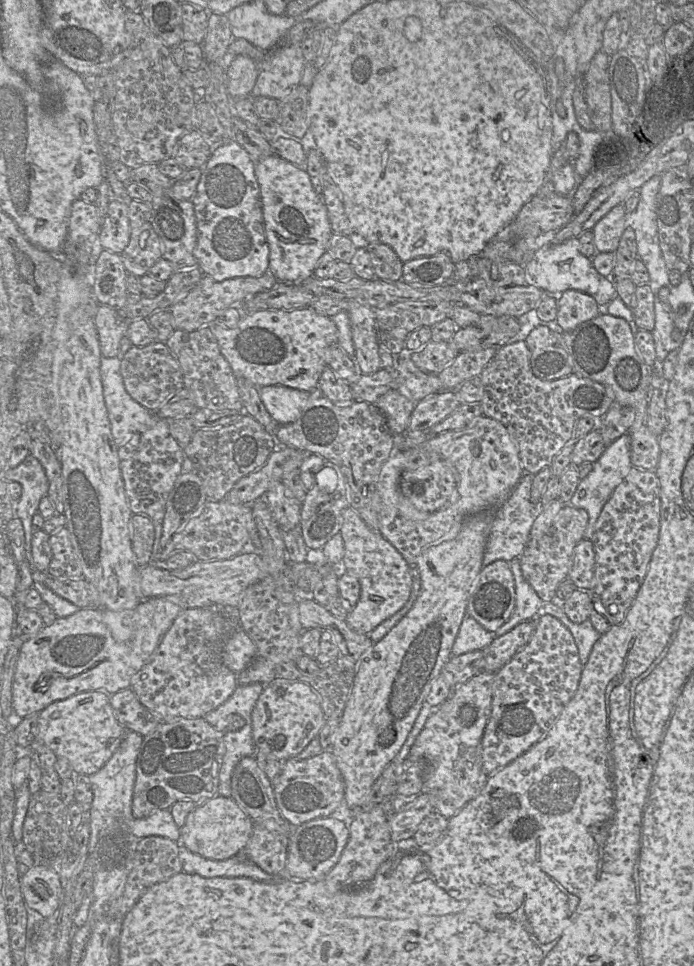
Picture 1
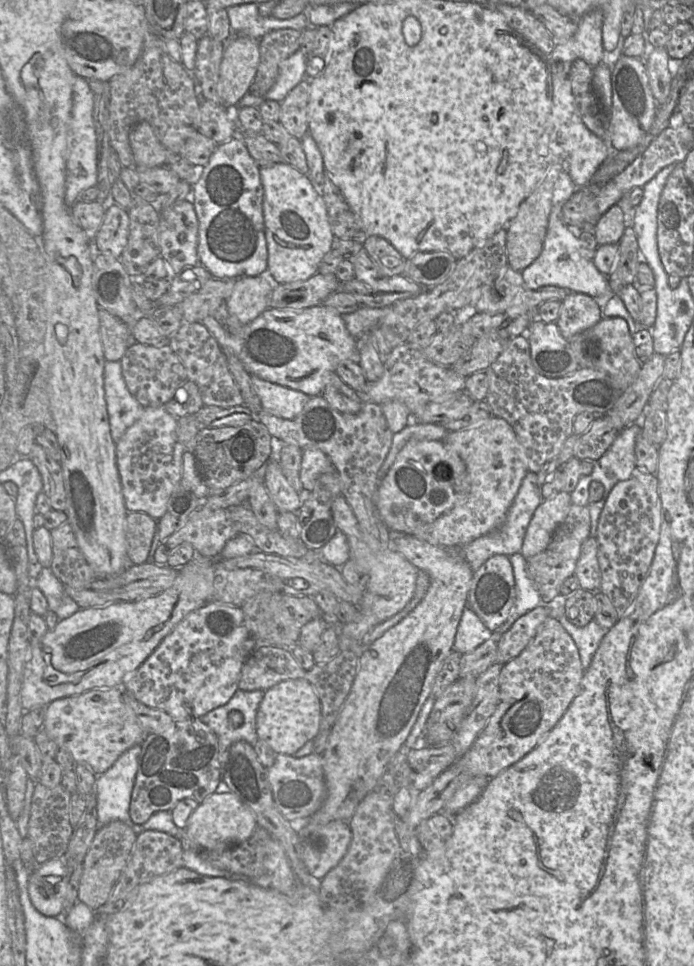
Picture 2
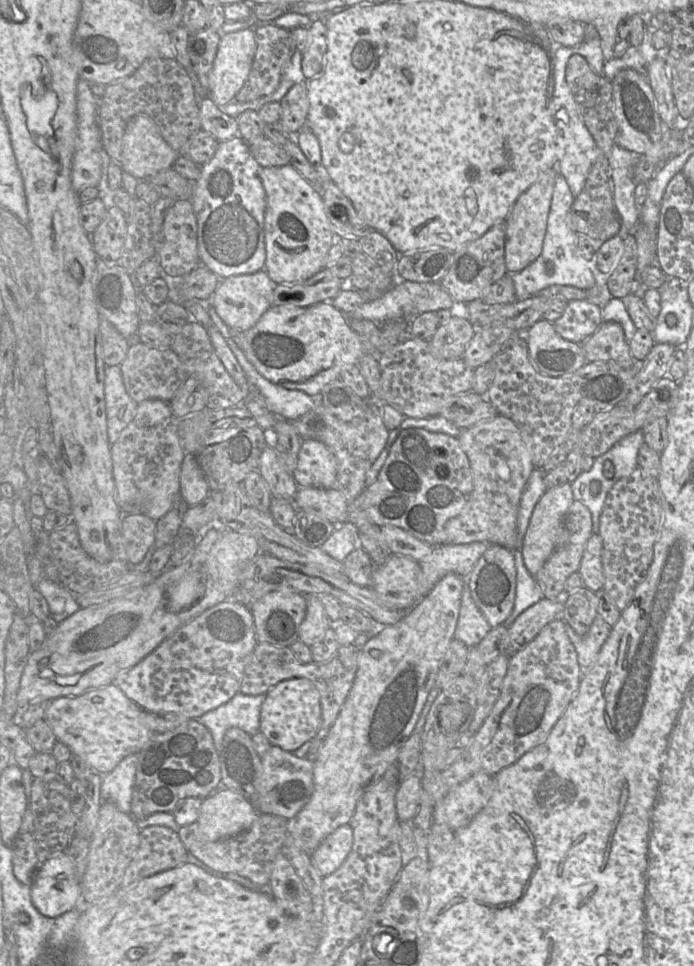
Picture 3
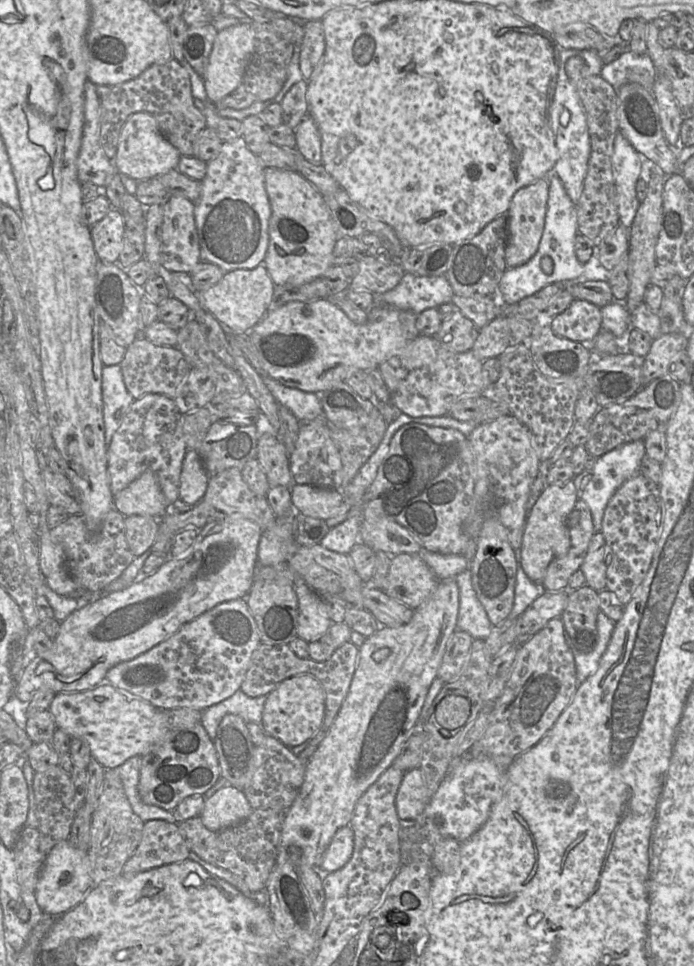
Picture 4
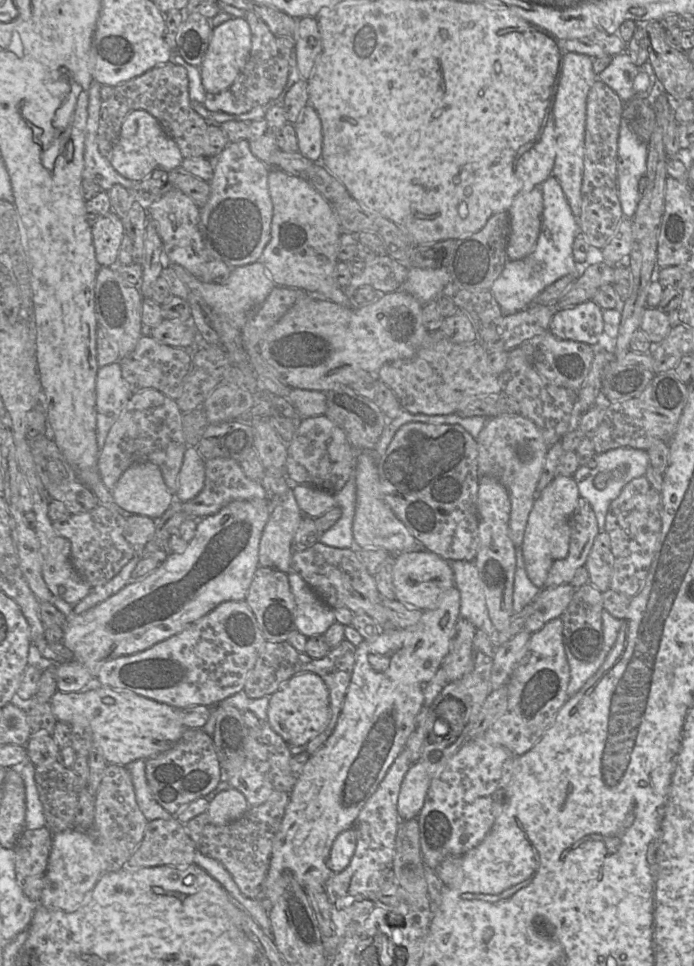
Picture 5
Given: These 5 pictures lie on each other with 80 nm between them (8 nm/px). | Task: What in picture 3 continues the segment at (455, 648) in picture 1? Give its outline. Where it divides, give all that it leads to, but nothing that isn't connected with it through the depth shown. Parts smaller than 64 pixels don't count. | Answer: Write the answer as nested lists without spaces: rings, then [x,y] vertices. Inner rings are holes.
[[[465,580],[454,638],[462,641],[469,648],[477,647],[490,629],[491,626],[474,602]]]

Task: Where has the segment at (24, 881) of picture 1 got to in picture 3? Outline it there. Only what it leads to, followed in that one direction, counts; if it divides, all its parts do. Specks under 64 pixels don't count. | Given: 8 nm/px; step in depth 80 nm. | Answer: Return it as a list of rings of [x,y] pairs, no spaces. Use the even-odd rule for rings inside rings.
[[[63,851],[39,865],[31,886],[31,899],[44,916],[57,918],[81,901],[81,881],[77,879],[72,856]]]

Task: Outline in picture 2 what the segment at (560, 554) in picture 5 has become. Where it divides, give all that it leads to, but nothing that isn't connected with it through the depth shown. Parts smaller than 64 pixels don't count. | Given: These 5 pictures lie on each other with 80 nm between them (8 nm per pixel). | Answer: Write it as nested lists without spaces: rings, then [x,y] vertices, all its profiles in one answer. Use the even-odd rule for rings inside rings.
[[[563,490],[543,499],[536,508],[524,536],[520,552],[525,559],[546,549],[557,527],[566,518],[571,504],[571,494]]]

